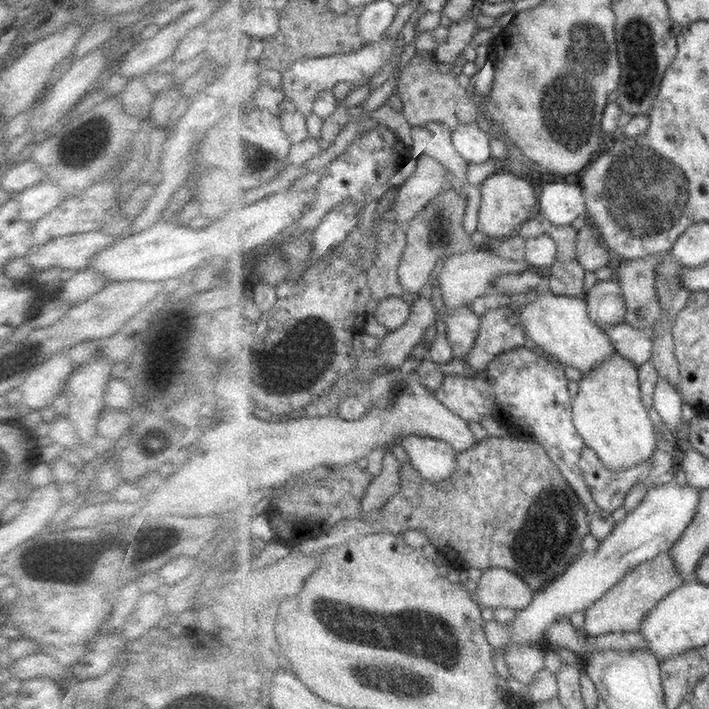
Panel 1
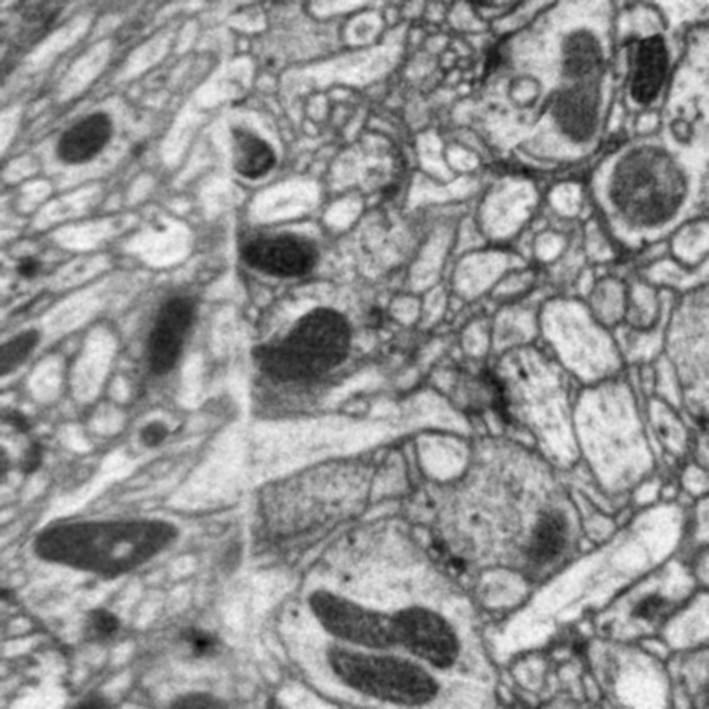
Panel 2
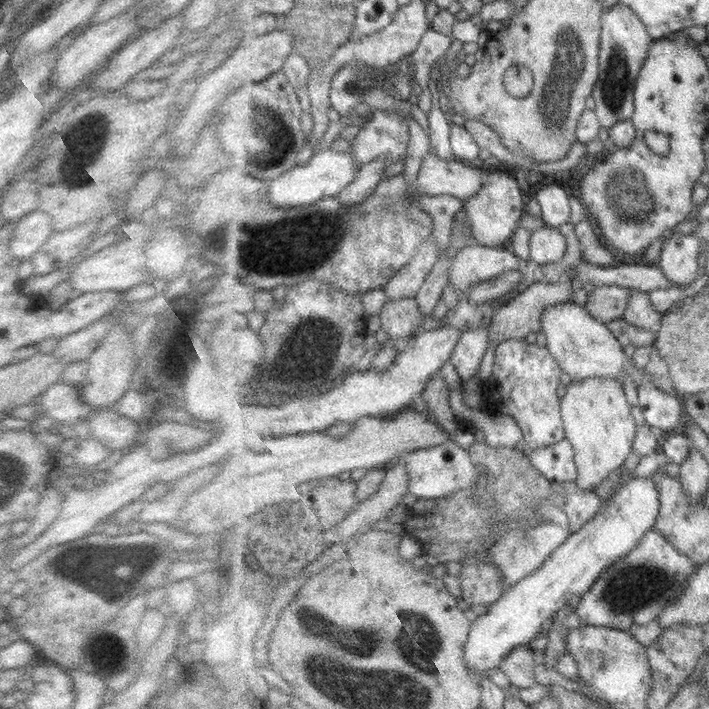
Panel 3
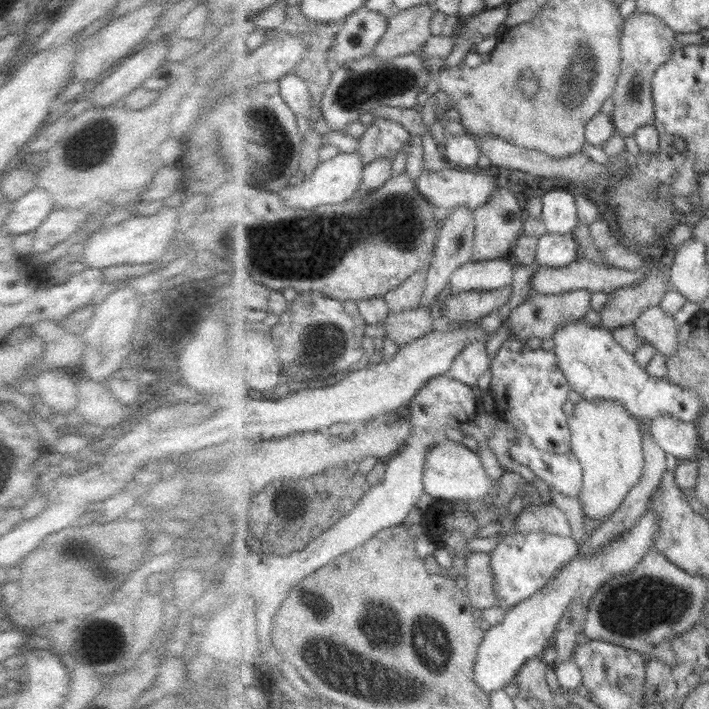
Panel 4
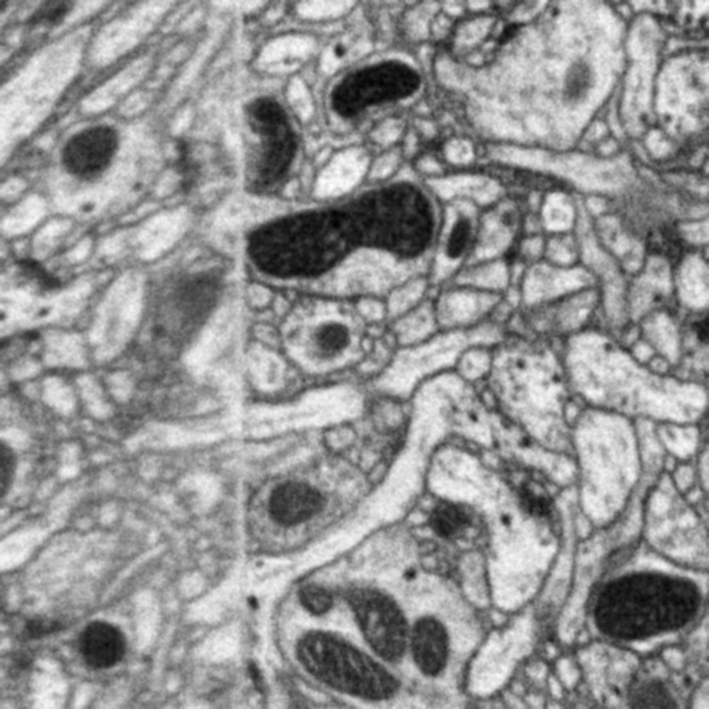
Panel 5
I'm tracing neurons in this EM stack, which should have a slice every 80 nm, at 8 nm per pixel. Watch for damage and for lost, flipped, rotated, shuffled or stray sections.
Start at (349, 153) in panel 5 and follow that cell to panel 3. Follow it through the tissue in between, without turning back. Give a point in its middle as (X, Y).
(329, 172)

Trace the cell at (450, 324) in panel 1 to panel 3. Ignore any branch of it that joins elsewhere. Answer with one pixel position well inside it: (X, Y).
(470, 349)

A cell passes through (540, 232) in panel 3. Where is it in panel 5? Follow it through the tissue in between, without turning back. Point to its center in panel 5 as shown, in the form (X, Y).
(562, 250)

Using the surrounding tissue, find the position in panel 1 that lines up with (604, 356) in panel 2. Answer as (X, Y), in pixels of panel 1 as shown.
(606, 353)

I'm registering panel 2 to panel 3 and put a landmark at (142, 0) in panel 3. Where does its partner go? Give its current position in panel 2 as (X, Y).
(138, 13)

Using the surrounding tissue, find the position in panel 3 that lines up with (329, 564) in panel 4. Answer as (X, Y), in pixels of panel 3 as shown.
(323, 577)

